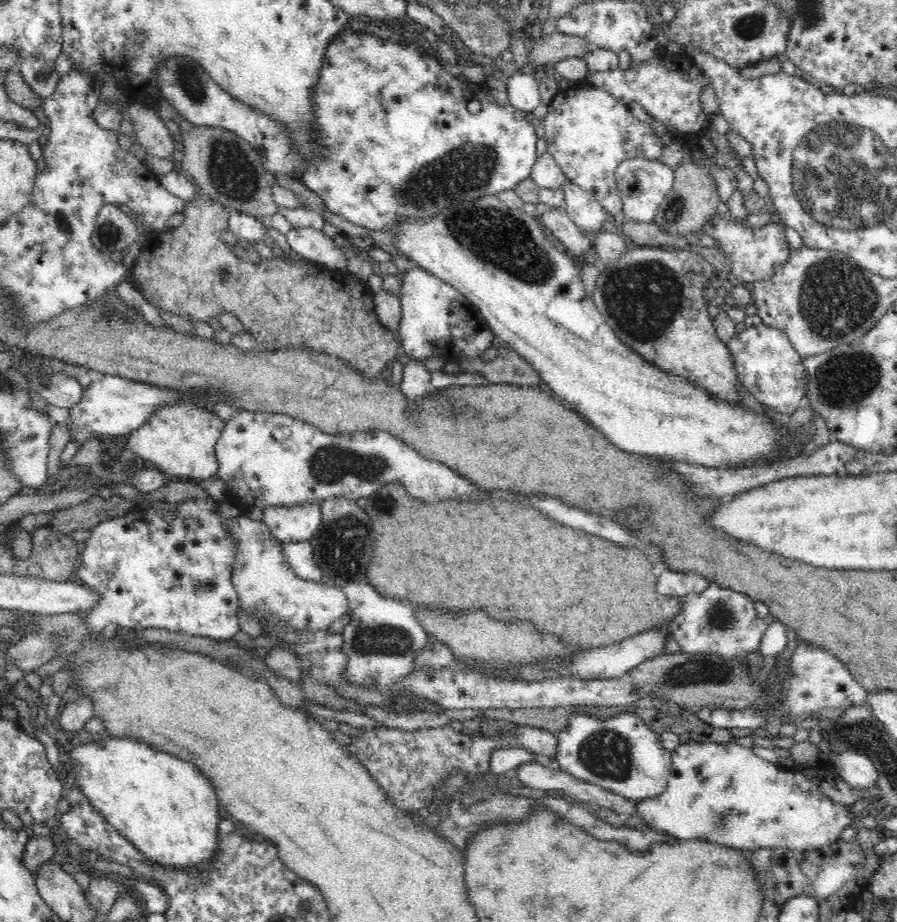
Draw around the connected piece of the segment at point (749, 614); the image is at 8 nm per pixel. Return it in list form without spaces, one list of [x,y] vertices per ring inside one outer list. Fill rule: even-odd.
[[[711,581],[704,593],[688,594],[681,604],[679,612],[668,624],[669,634],[680,645],[681,653],[716,655],[728,660],[747,660],[748,654],[760,649],[764,633],[768,632],[766,620],[758,617],[754,608],[755,602],[746,594],[735,592]]]

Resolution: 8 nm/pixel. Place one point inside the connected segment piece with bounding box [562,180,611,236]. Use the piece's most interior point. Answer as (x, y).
(589, 215)

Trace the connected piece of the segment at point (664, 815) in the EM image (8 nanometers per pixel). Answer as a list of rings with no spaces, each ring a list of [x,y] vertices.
[[[690,739],[671,750],[671,759],[666,790],[656,797],[640,800],[635,814],[642,818],[643,826],[671,834],[676,839],[696,839],[738,850],[775,848],[802,852],[832,844],[846,826],[857,824],[846,805],[828,798],[802,770],[785,769],[778,763],[768,762],[754,754],[752,748],[734,740],[706,744]]]

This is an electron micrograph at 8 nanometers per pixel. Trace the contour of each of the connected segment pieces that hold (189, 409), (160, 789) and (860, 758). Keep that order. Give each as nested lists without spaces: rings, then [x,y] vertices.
[[[170,402],[156,410],[136,432],[130,434],[126,446],[137,454],[138,460],[148,460],[157,470],[170,478],[208,480],[219,470],[216,444],[225,420],[209,408],[193,402]]]
[[[88,737],[77,741],[70,752],[69,778],[80,787],[83,796],[118,829],[147,859],[162,866],[198,867],[210,859],[218,846],[219,800],[212,783],[204,778],[191,762],[156,750],[142,739],[107,737],[96,743]]]
[[[855,750],[842,754],[830,752],[829,761],[835,766],[842,780],[854,790],[875,790],[879,772],[865,754]]]

